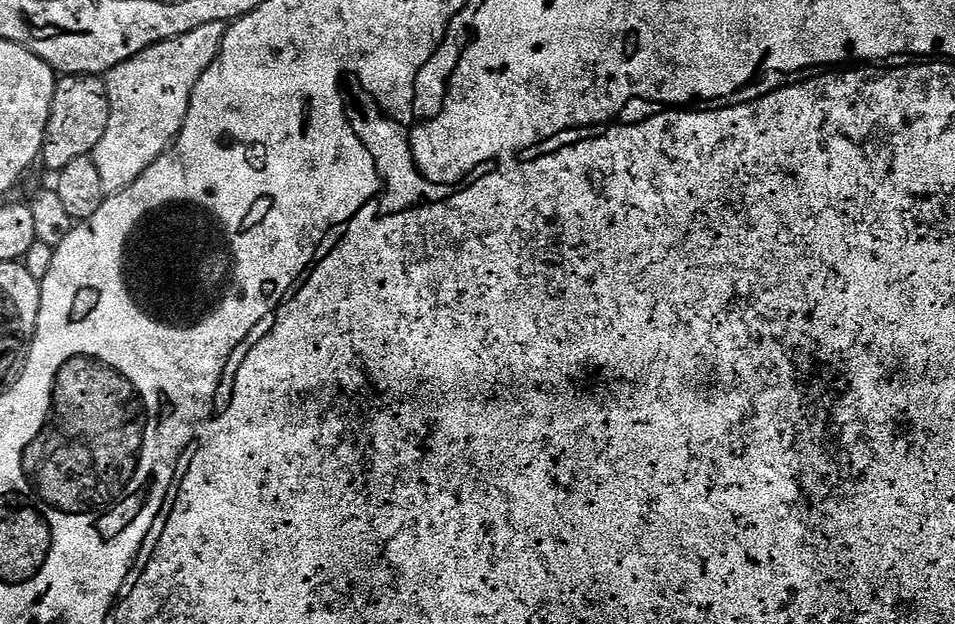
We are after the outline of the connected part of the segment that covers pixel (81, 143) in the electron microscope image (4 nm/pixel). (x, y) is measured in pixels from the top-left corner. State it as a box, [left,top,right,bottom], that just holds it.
[42,76,110,174]

